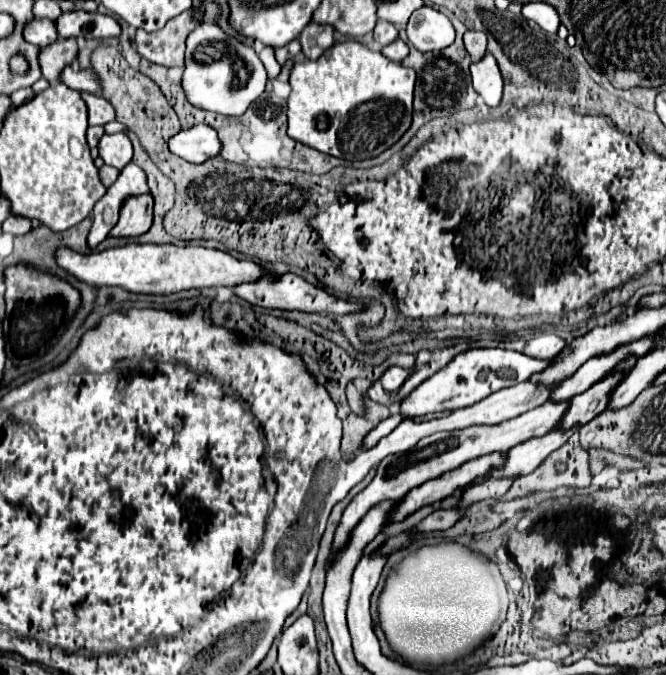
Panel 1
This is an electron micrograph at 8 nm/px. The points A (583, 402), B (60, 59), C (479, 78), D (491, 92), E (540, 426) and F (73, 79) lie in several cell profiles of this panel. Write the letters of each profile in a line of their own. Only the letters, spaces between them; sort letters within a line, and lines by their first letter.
A
B
C D
E
F

